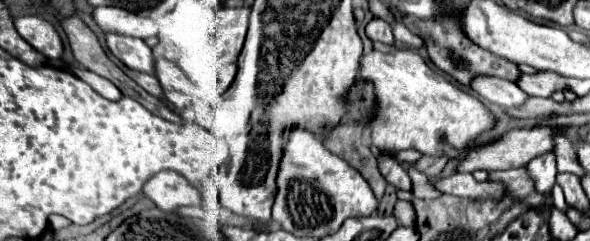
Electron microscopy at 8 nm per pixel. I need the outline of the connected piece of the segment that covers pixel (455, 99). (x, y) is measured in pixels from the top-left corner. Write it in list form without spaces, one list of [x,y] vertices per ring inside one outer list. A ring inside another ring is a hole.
[[[398,49],[398,51],[392,51],[392,53],[372,51],[372,53],[364,55],[364,57],[362,57],[362,77],[368,79],[368,81],[372,81],[372,83],[374,83],[374,89],[376,89],[376,113],[374,113],[374,121],[368,125],[368,129],[370,129],[370,135],[372,135],[372,145],[376,145],[382,153],[396,153],[396,151],[402,151],[402,149],[416,149],[416,151],[420,151],[422,155],[434,155],[434,157],[446,155],[448,159],[456,159],[456,157],[460,157],[462,153],[466,153],[466,149],[468,149],[482,133],[490,131],[490,129],[496,125],[494,113],[492,113],[480,99],[476,99],[474,95],[462,91],[458,85],[450,83],[450,81],[448,81],[444,75],[440,75],[438,71],[432,71],[432,69],[426,65],[426,61],[424,61],[414,49]]]

